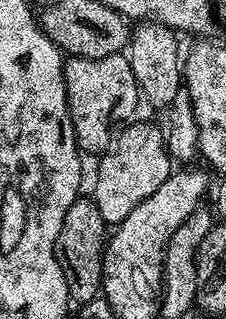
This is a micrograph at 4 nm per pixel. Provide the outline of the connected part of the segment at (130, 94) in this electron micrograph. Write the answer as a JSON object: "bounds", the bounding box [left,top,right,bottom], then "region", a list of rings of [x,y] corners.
{"bounds":[62,54,140,154],"region":[[[125,54],[109,56],[108,58],[80,58],[70,56],[62,65],[64,82],[66,83],[66,101],[74,127],[74,137],[83,153],[95,152],[101,154],[110,146],[111,140],[127,122],[135,119],[134,111],[140,105],[140,93],[136,74],[132,74],[132,66]]]}

